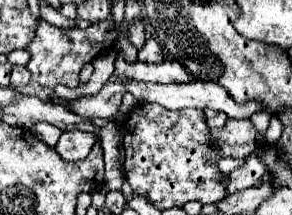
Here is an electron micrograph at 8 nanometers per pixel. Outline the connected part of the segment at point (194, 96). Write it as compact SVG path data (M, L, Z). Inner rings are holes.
M128 82L126 90L138 100L138 102L156 102L168 110L182 110L182 108L212 108L224 112L228 118L250 118L256 112L264 112L264 106L258 102L246 102L246 104L236 104L234 98L222 88L220 84L214 82L190 82L190 84L170 84L170 86L158 86L158 84L146 84L146 82Z

